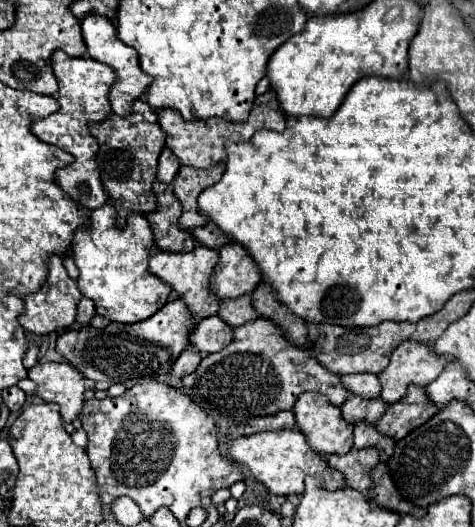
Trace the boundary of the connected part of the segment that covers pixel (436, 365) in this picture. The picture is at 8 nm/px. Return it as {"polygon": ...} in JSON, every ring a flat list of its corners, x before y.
{"polygon":[[404,341,392,353,390,365,378,375,382,383,380,397,386,403,396,403,408,393,408,385,416,383,426,387,432,383,444,369,450,357,434,353,432,343]]}

